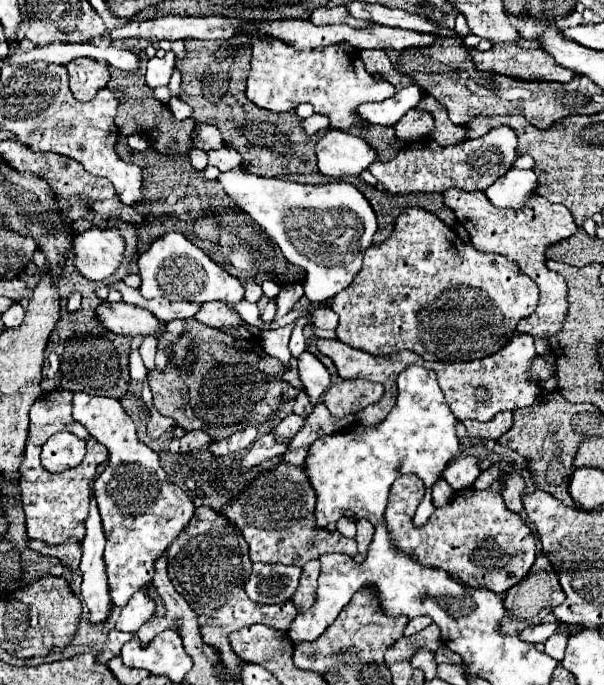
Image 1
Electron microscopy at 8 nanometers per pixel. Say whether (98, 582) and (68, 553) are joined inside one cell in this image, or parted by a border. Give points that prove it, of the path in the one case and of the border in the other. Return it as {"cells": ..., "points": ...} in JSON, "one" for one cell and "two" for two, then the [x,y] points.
{"cells":"two","points":[[79,569],[83,553],[81,542]]}

